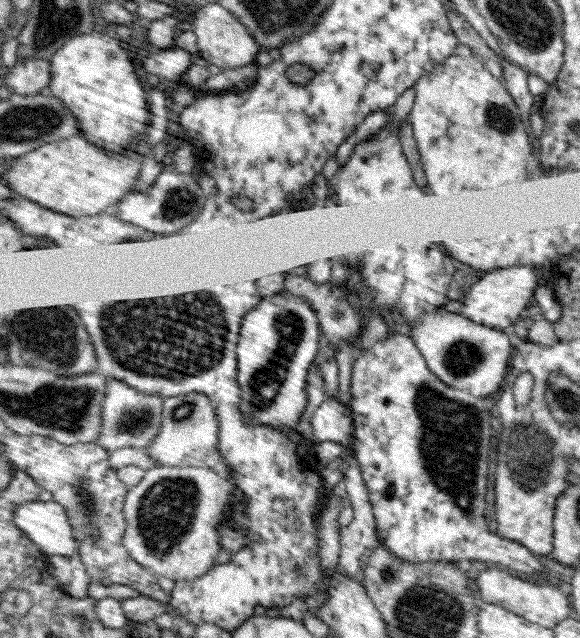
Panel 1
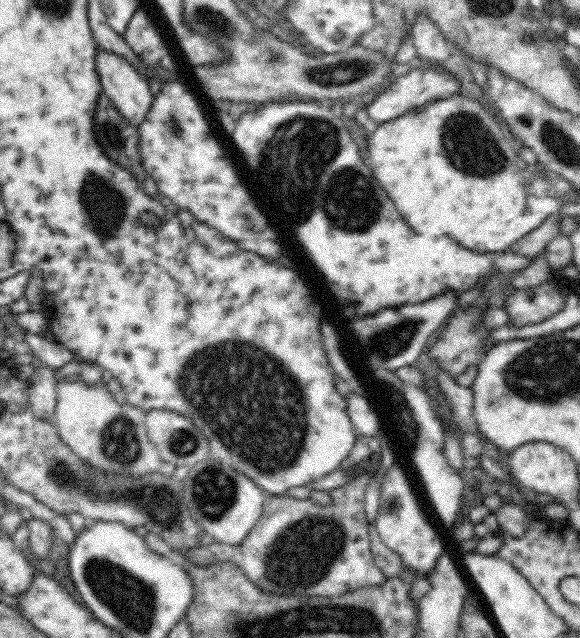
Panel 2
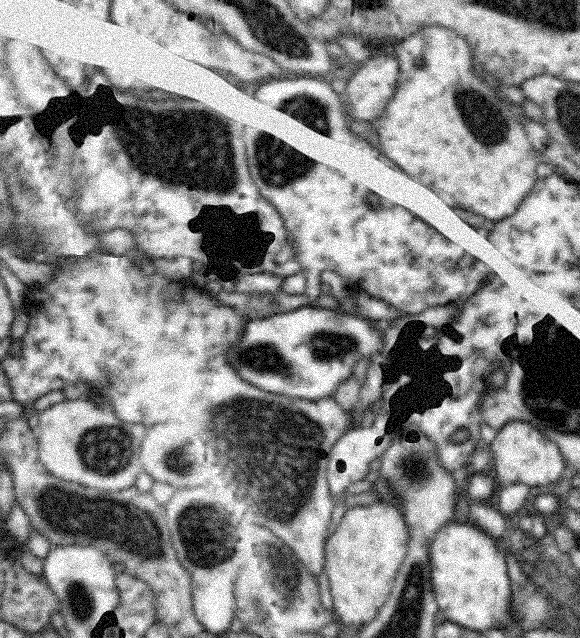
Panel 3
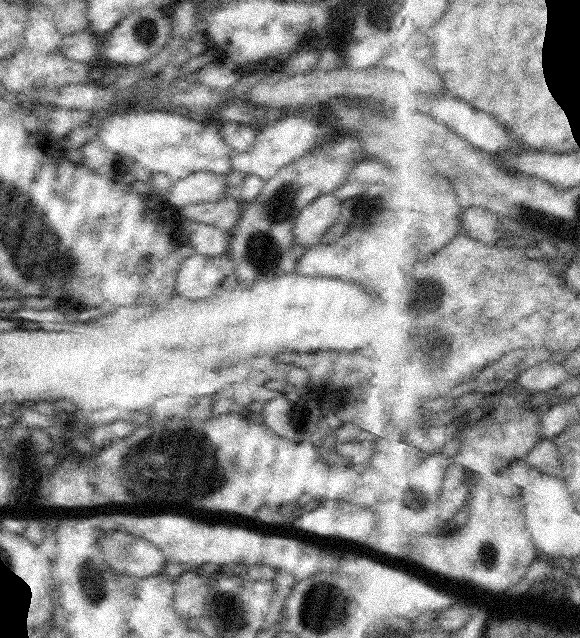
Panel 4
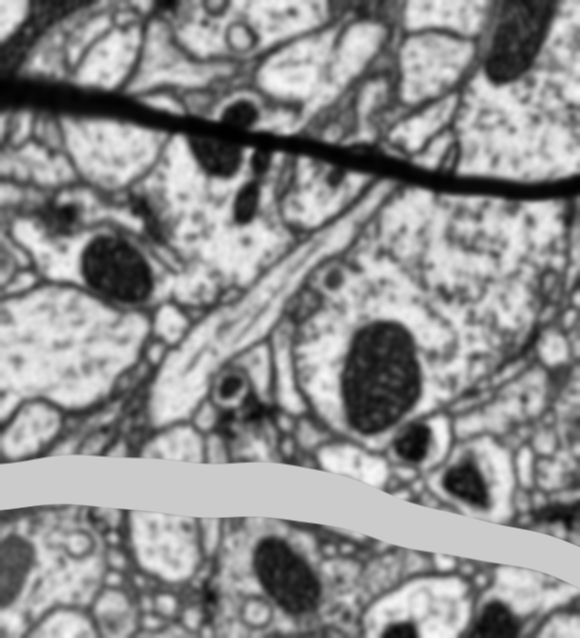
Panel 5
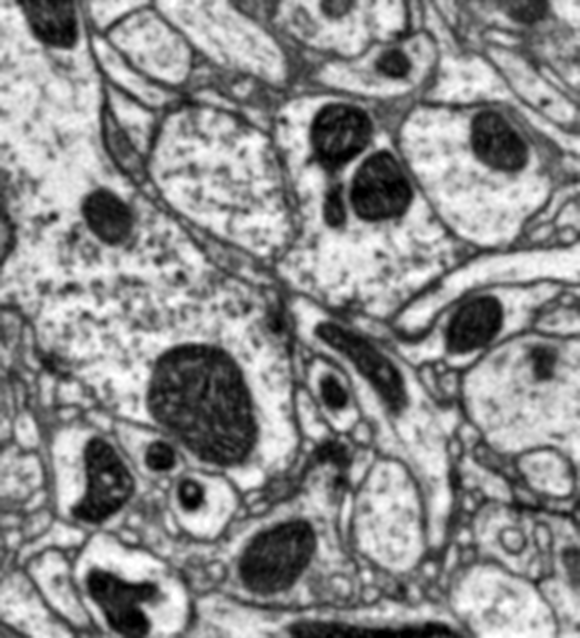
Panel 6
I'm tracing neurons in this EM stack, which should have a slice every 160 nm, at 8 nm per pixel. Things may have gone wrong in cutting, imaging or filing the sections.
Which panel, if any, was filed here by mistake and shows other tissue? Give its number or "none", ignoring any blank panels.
4

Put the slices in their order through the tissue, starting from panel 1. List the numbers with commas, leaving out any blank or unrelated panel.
1, 3, 2, 6, 5

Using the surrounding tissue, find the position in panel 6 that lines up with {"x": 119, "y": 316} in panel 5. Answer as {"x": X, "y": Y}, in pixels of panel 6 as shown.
{"x": 472, "y": 368}

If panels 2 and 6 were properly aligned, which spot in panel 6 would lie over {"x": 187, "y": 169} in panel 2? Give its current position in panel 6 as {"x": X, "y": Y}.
{"x": 179, "y": 180}

